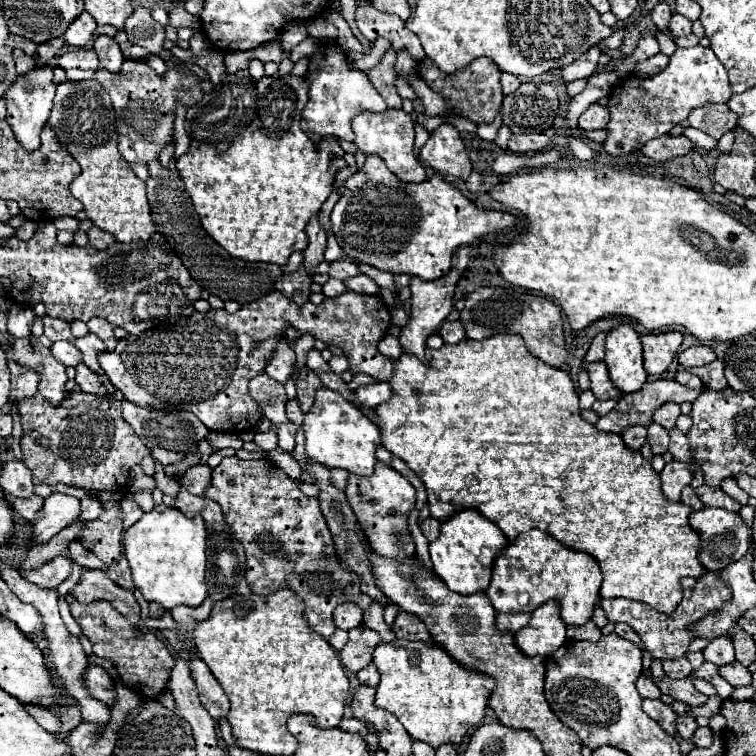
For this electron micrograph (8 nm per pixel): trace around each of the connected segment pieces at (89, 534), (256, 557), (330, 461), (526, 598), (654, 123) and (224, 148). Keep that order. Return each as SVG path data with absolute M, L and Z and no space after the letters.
M37 392L31 398L19 402L19 414L23 426L21 436L23 462L33 472L33 482L49 486L55 484L81 486L89 494L95 494L103 502L105 512L97 520L85 524L79 540L105 564L115 564L121 554L119 540L123 530L123 516L117 512L119 510L117 506L127 490L125 488L127 474L131 466L139 464L145 456L151 454L151 450L145 448L143 440L135 436L133 428L123 420L121 400L117 400L113 394L107 396L83 394L81 400L77 400L75 394L73 400L71 392L67 394L63 406L54 408Z
M237 456L223 458L223 462L213 468L211 486L205 492L207 498L215 500L225 516L225 522L233 528L235 538L243 544L247 554L247 582L255 594L273 594L281 588L289 588L305 600L305 618L309 626L323 638L335 632L333 610L343 602L355 602L363 610L371 604L371 598L361 592L359 576L347 572L335 556L335 546L327 522L319 510L319 500L309 498L299 490L299 484L291 480L279 466L269 460L241 460Z
M325 386L317 388L315 402L303 420L305 454L309 460L327 468L345 468L357 476L371 476L375 466L375 448L381 444L379 428L339 392Z
M527 530L511 540L493 562L491 584L485 590L497 612L533 612L547 600L561 602L561 616L565 624L581 626L595 610L601 588L601 568L587 552L575 552L559 544L553 536L541 530Z
M677 48L663 72L651 78L629 76L615 86L607 104L611 120L607 124L609 136L605 140L605 150L613 156L639 150L647 140L667 134L675 124L687 120L693 108L705 106L707 102L727 102L731 94L733 90L725 66L713 56L711 48Z
M237 72L237 74L227 74L219 84L213 86L213 90L209 94L203 96L203 100L197 106L187 110L185 130L191 138L191 146L189 146L189 152L177 160L177 170L185 182L185 190L189 192L191 200L193 200L193 206L201 218L205 232L235 258L243 258L249 262L271 262L271 264L283 266L293 250L305 250L309 244L305 228L307 228L309 220L319 214L321 204L329 198L329 194L333 190L335 172L339 168L347 166L343 160L345 152L339 146L339 140L335 136L325 136L325 138L321 138L321 142L313 142L301 130L301 126L299 126L301 124L301 110L305 108L307 100L309 100L309 88L307 88L307 78L303 78L303 76L263 76L259 80L253 80L247 72Z

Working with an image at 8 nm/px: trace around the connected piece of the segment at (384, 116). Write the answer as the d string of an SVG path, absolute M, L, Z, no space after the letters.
M385 110L381 114L363 112L353 118L353 132L355 132L355 144L365 154L379 154L387 168L401 180L401 182L423 182L427 178L425 168L415 158L415 132L413 132L413 120L405 110Z

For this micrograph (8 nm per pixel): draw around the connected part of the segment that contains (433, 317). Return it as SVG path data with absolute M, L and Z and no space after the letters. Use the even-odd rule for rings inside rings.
M467 246L459 248L459 250L453 254L453 266L451 266L449 274L441 276L439 280L429 280L429 282L425 282L425 280L419 280L419 278L411 278L411 284L409 284L411 294L413 294L413 296L411 296L411 314L409 314L407 324L405 324L405 326L401 328L401 332L399 332L399 344L401 344L403 352L413 354L413 356L417 356L417 358L423 360L423 362L427 360L427 358L425 358L427 338L435 332L435 328L439 328L439 324L447 318L447 314L449 314L451 308L453 308L453 290L455 290L457 280L461 278L463 270L465 270L467 264L469 264L469 252L471 252L471 248L467 248Z

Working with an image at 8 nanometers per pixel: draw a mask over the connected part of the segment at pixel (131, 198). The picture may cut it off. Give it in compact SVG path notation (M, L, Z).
M97 80L61 82L53 100L49 128L55 132L57 142L81 164L81 174L71 182L69 190L83 204L87 218L97 228L111 232L119 242L149 240L155 226L151 222L145 182L135 176L117 150L115 114L103 86Z

